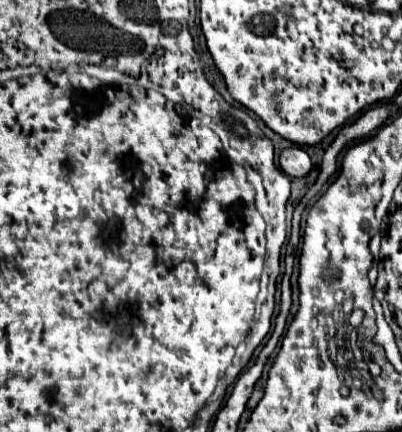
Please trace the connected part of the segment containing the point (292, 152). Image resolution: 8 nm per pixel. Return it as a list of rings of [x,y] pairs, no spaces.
[[[291,146],[291,148],[285,148],[279,156],[279,164],[281,164],[281,170],[289,176],[307,176],[307,172],[313,168],[313,162],[309,158],[309,154],[301,148],[301,146]]]

